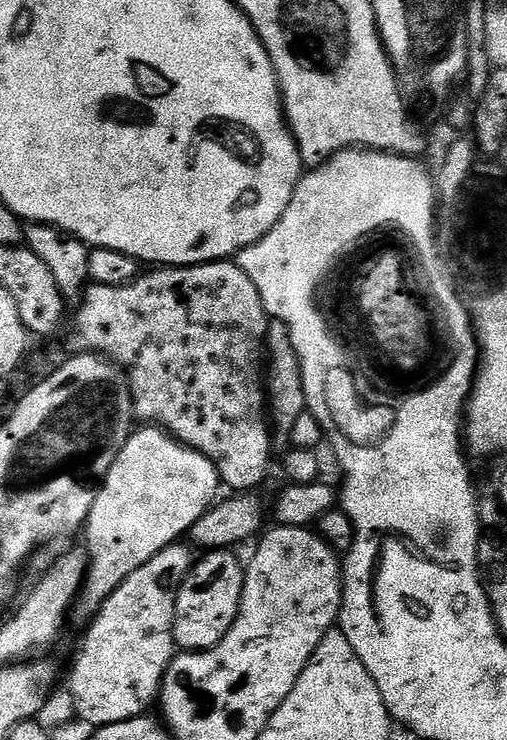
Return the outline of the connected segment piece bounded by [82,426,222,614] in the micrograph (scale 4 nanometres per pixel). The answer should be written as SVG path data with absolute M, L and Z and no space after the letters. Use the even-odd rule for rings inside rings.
M144 426L141 429L141 432L140 429L133 431L126 446L122 446L88 515L88 574L84 577L82 589L82 604L84 600L88 614L99 612L100 605L108 601L110 594L114 594L114 590L118 590L118 586L122 586L122 582L126 582L126 578L138 570L138 566L146 566L154 554L177 543L183 537L180 536L183 532L184 535L191 533L194 522L198 522L202 514L208 512L217 499L216 491L222 488L215 466L201 452L187 448L162 428Z

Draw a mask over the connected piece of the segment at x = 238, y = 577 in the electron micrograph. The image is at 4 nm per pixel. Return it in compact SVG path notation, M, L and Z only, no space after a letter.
M208 550L195 561L192 571L182 582L176 596L176 621L172 639L177 649L185 652L205 652L230 630L240 609L240 599L246 583L246 568L232 550Z

